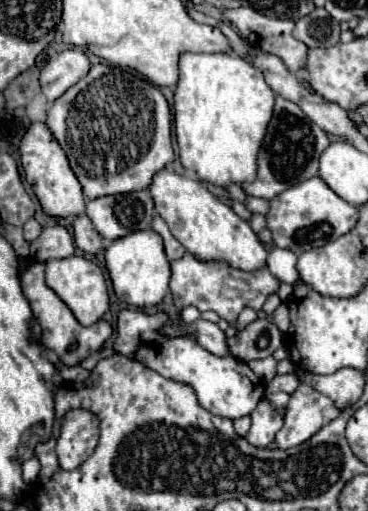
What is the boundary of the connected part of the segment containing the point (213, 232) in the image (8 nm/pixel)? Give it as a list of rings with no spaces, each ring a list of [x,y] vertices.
[[[161,169],[151,183],[151,195],[157,213],[163,217],[173,237],[199,261],[223,261],[233,269],[253,273],[265,267],[267,251],[247,221],[237,217],[231,207],[215,199],[197,179],[177,175],[173,169]]]

